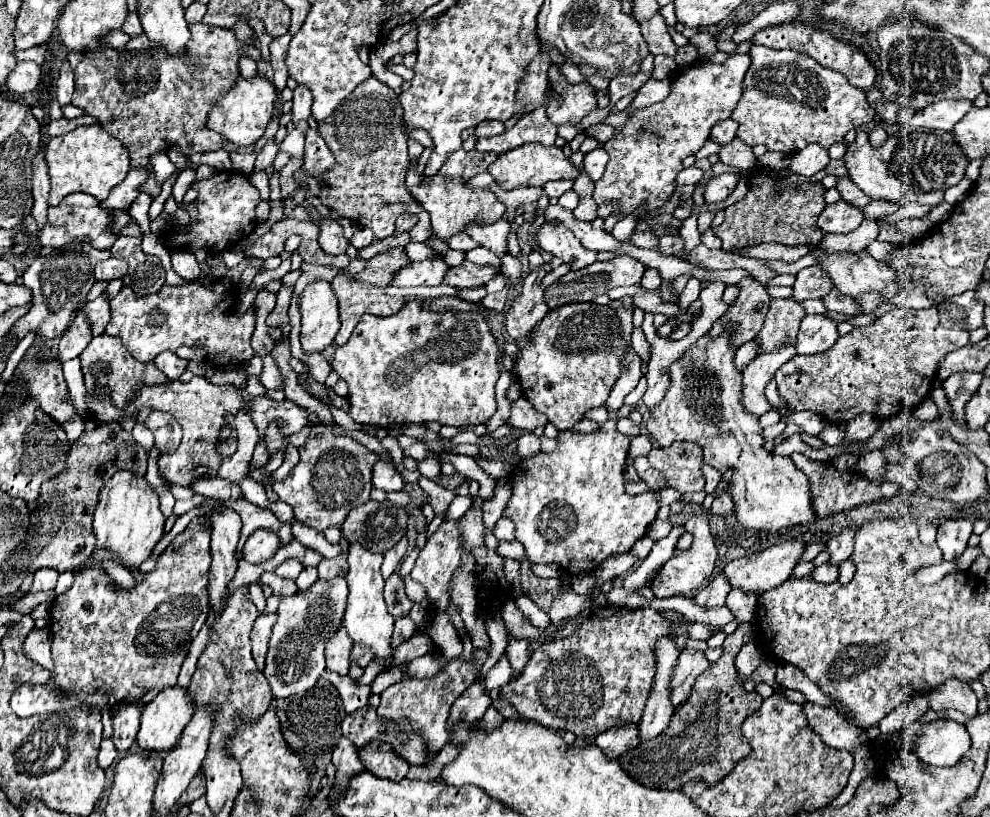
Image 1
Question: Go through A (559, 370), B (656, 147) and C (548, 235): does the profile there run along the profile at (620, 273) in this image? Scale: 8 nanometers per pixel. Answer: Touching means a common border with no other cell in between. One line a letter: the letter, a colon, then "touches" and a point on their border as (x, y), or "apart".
A: touches (571, 303)
B: apart
C: touches (583, 267)

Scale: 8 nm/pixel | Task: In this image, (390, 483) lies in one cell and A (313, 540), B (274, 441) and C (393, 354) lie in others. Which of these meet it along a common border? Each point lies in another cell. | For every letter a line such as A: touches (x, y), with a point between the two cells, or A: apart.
A: apart
B: apart
C: apart

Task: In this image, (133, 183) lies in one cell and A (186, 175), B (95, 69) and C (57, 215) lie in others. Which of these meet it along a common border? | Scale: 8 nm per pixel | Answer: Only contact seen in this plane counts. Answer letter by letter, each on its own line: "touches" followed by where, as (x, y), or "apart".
A: apart
B: touches (146, 178)
C: touches (105, 207)

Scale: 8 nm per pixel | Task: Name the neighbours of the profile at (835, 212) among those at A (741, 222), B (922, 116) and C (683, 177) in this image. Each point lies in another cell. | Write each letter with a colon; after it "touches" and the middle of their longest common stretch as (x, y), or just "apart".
A: touches (818, 218)
B: apart
C: apart

